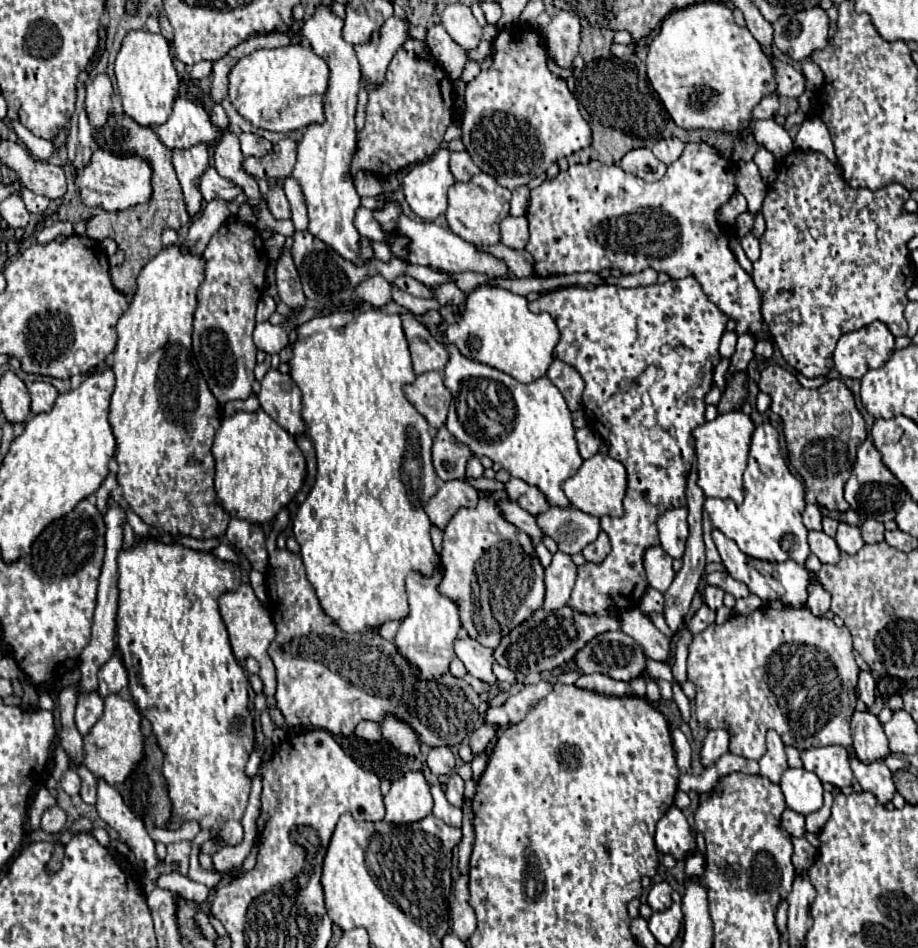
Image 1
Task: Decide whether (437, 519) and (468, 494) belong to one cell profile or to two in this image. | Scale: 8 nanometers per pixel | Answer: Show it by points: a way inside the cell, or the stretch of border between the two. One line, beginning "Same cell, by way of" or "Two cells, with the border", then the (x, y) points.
Same cell, by way of (462, 487)

